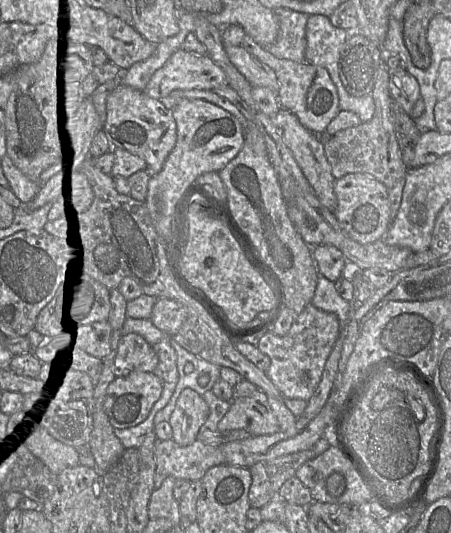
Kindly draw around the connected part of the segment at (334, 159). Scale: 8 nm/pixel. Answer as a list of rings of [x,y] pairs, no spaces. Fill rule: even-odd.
[[[381,51],[381,62],[380,62],[380,64],[377,68],[374,86],[373,86],[373,89],[372,89],[372,92],[371,92],[371,96],[372,96],[374,104],[375,104],[375,112],[374,112],[373,117],[368,122],[360,123],[357,126],[353,126],[353,127],[350,127],[350,128],[338,131],[334,135],[326,138],[323,142],[324,142],[324,153],[325,153],[325,156],[327,158],[327,161],[328,161],[330,167],[331,167],[331,173],[332,173],[332,175],[335,179],[338,179],[338,178],[346,175],[346,174],[349,174],[349,173],[364,173],[364,174],[368,174],[370,176],[373,176],[378,181],[380,181],[381,183],[384,184],[384,186],[387,189],[387,193],[388,193],[388,199],[389,199],[390,210],[391,210],[391,222],[392,222],[392,220],[395,218],[397,211],[399,209],[399,206],[400,206],[400,202],[401,202],[401,198],[402,198],[402,190],[403,190],[403,187],[404,187],[405,177],[406,177],[406,173],[408,171],[408,168],[402,160],[401,150],[400,150],[399,145],[397,143],[397,140],[396,140],[396,137],[395,137],[395,132],[394,132],[394,127],[393,127],[392,120],[391,120],[391,113],[390,113],[391,96],[389,94],[389,89],[388,89],[388,79],[389,79],[389,70],[388,70],[386,64],[384,63],[384,61],[382,60],[382,51]]]

